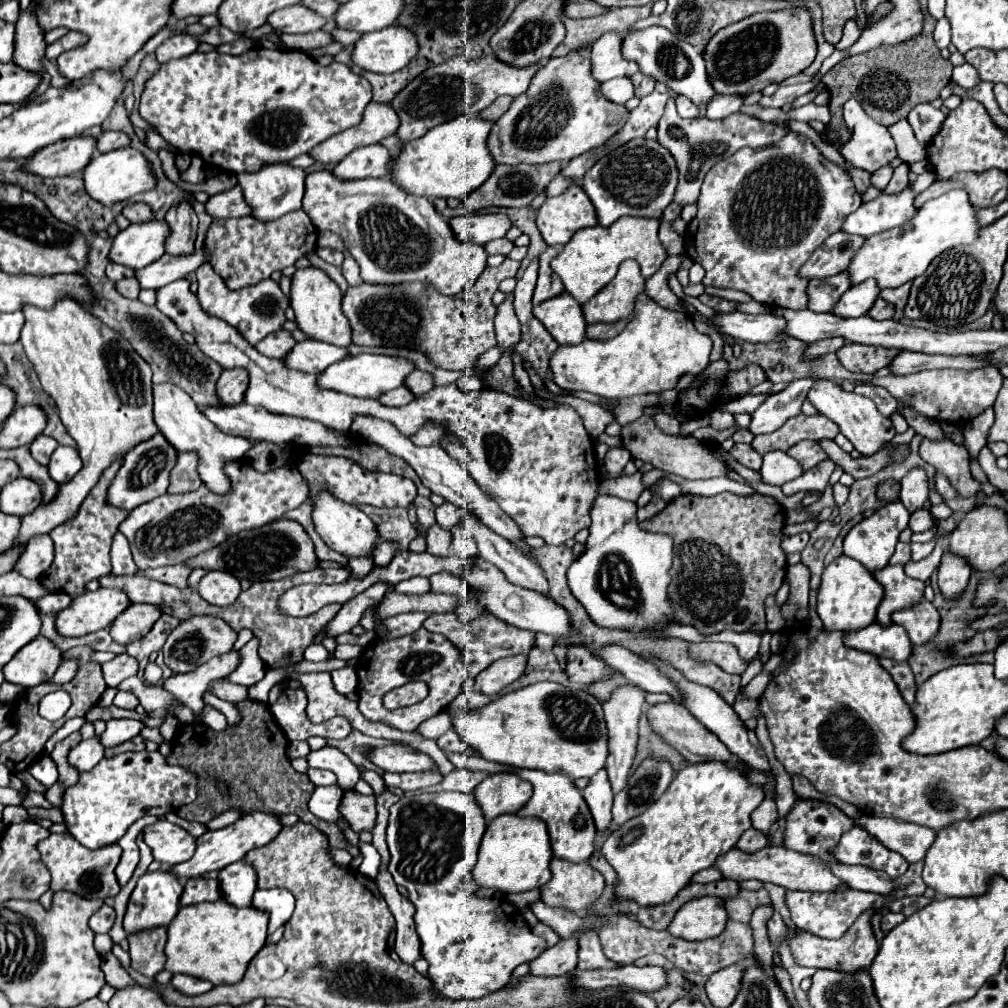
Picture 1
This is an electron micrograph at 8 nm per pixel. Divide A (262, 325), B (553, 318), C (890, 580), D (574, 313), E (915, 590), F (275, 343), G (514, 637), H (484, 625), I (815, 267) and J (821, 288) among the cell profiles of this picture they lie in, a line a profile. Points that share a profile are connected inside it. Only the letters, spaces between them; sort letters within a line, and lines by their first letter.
A
B D
C E
F
G H
I
J

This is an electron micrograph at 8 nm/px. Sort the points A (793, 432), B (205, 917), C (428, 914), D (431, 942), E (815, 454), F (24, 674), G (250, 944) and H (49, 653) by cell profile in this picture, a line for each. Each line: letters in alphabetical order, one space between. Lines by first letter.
A
B G
C D
E
F H

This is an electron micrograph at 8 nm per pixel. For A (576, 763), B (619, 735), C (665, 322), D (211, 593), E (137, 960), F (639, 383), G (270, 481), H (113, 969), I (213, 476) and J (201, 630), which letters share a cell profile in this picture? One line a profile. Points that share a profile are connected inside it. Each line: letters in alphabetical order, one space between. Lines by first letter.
A
B
C F
D
E
G
H
I
J

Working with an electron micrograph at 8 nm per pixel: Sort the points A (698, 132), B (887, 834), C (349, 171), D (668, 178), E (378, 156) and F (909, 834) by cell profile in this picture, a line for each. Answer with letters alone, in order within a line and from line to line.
A
B F
C E
D

